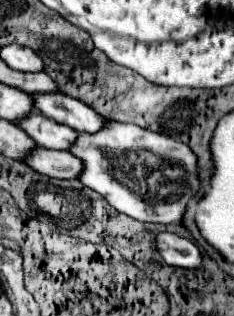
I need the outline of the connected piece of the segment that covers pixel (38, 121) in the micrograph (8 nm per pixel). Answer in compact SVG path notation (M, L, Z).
M30 114L26 120L18 124L22 130L26 130L42 148L52 150L70 150L72 142L76 142L78 132L70 126L58 124L52 118L46 118L44 114Z

